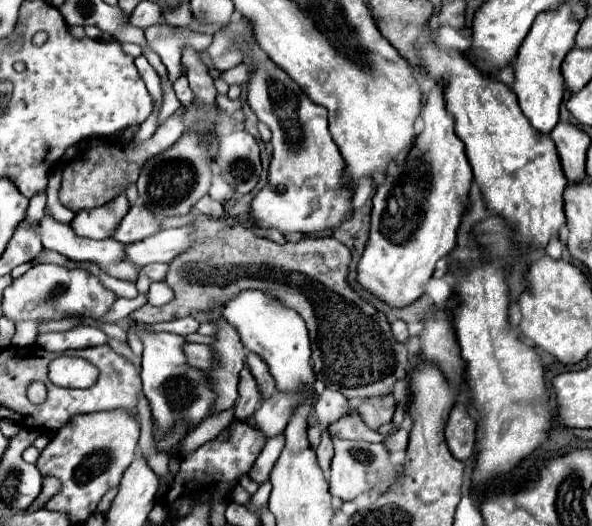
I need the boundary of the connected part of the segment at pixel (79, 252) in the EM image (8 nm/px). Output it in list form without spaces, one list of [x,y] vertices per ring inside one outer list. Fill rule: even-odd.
[[[43,217],[41,225],[37,227],[37,231],[41,233],[41,241],[45,249],[53,249],[61,255],[65,255],[71,261],[91,261],[95,263],[103,273],[107,273],[109,277],[121,279],[121,281],[129,281],[129,283],[137,283],[137,265],[133,265],[127,255],[125,255],[125,245],[115,241],[115,239],[101,239],[101,241],[93,241],[93,239],[85,239],[85,237],[77,237],[73,233],[73,229],[67,223],[59,223],[53,217]]]

